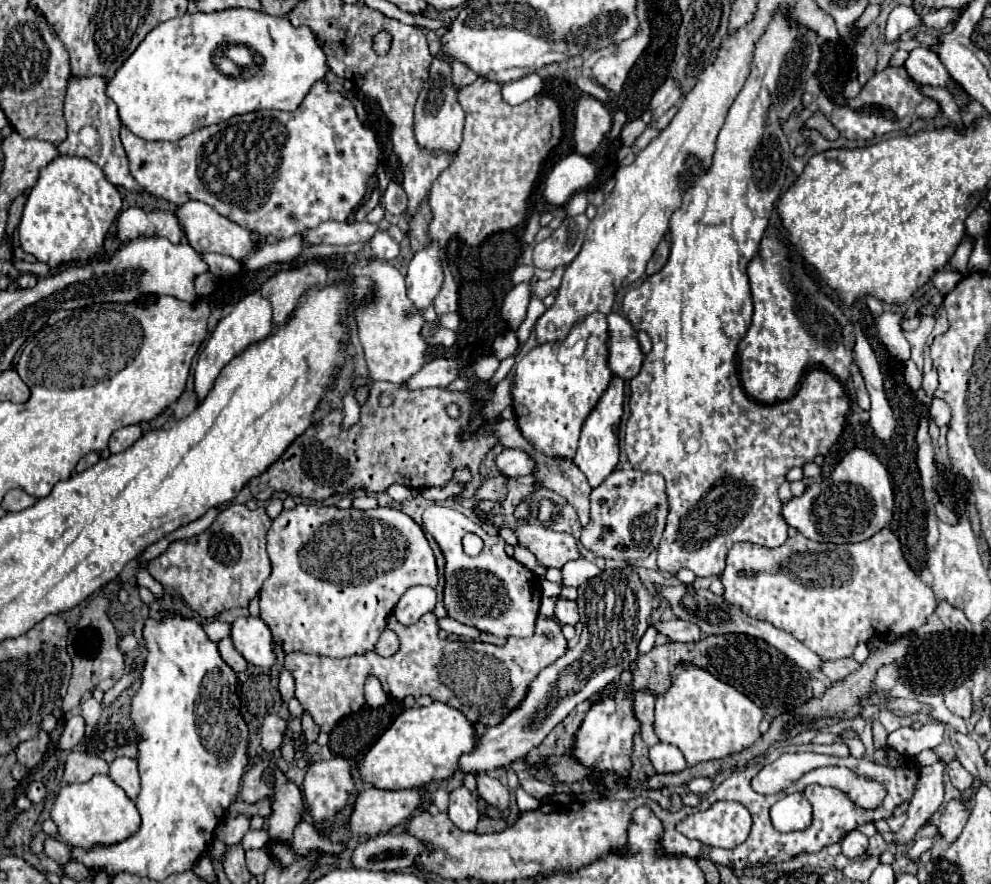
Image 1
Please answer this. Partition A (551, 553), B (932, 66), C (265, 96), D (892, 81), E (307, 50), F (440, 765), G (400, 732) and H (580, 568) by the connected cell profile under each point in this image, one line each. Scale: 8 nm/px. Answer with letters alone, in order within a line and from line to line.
A
B
C E
D
F G
H

